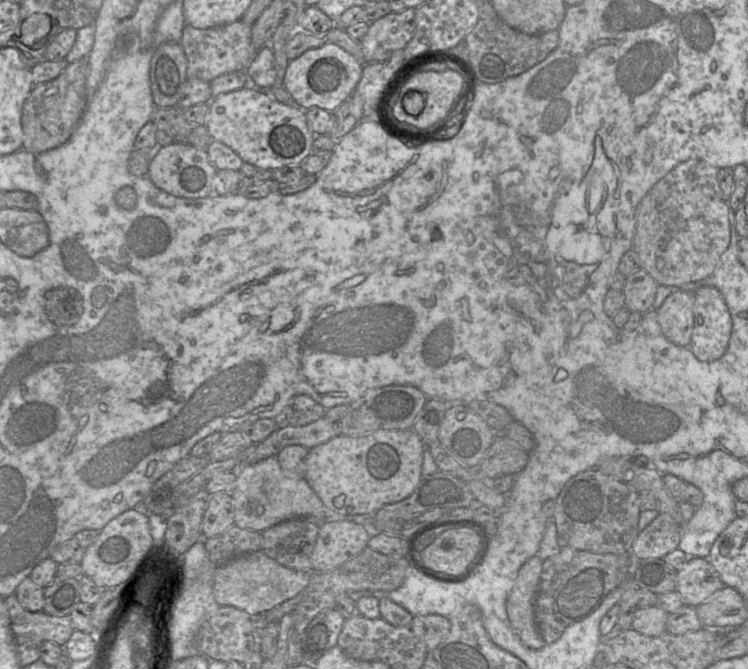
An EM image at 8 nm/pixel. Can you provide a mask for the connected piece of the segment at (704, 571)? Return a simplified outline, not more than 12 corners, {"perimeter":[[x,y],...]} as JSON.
{"perimeter":[[689,557],[675,591],[696,607],[723,587],[706,558]]}

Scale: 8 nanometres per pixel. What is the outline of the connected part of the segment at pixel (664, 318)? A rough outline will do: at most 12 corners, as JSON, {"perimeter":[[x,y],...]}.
{"perimeter":[[675,289],[657,309],[663,335],[689,347],[694,294]]}

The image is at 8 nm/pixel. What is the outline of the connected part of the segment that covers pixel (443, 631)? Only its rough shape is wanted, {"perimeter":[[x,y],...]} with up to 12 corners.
{"perimeter":[[414,616],[410,628],[432,652],[449,634],[450,620]]}

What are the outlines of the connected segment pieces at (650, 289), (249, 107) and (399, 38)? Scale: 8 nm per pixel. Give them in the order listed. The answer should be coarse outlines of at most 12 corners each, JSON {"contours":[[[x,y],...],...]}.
{"contours":[[[643,269],[626,277],[628,310],[653,309],[658,284]],[[269,90],[212,98],[205,126],[244,162],[299,165],[316,135]],[[416,8],[369,24],[365,63],[387,60],[416,31]]]}

